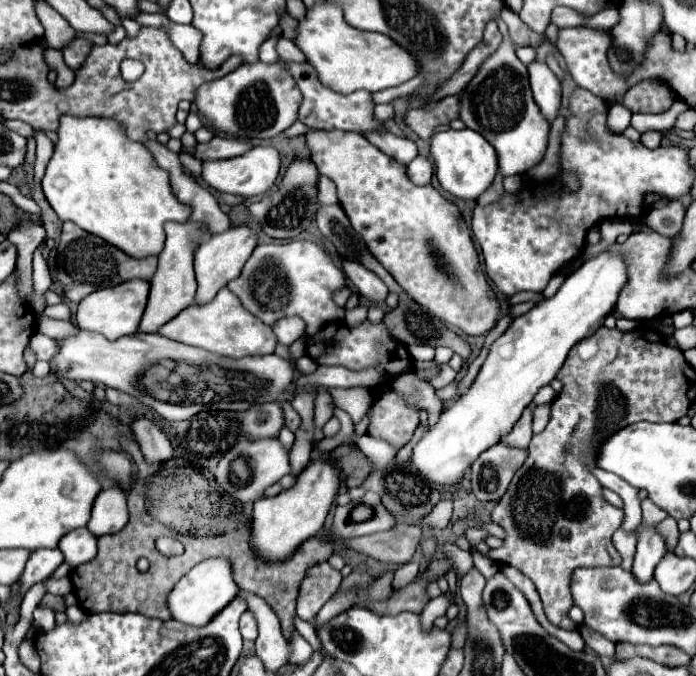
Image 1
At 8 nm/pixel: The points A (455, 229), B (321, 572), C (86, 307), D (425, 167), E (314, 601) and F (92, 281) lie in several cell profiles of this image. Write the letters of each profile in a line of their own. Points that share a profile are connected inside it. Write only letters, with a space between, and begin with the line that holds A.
A
B E
C
D
F

